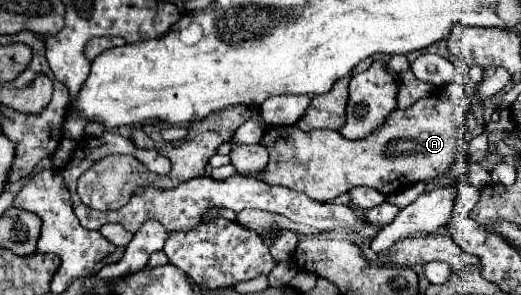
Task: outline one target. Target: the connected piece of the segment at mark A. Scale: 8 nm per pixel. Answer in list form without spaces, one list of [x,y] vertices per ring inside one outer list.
[[[459,81],[441,89],[441,95],[419,99],[407,109],[387,115],[383,127],[365,139],[349,141],[337,131],[301,131],[299,127],[267,127],[261,145],[269,151],[269,167],[255,175],[269,185],[285,185],[315,201],[333,201],[353,187],[371,187],[385,195],[403,191],[411,183],[433,179],[447,171],[461,151],[465,113],[471,109],[469,95]]]

